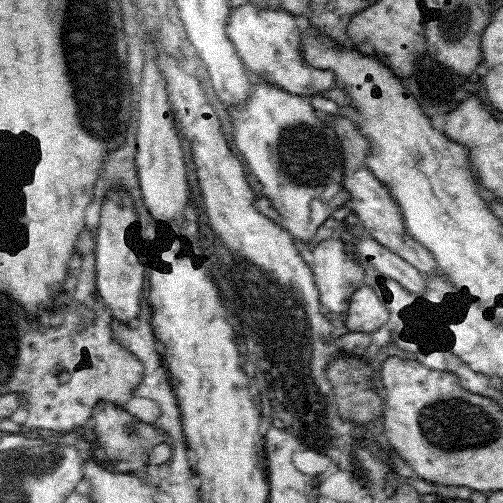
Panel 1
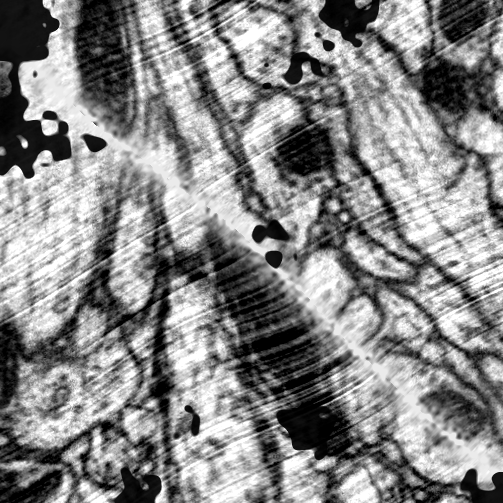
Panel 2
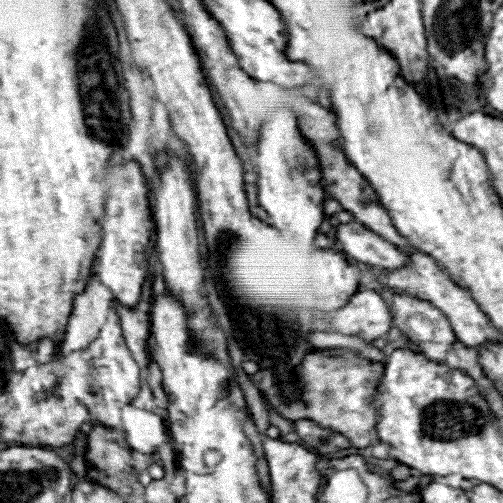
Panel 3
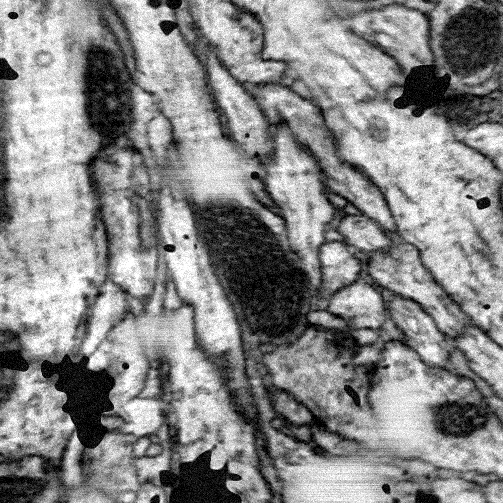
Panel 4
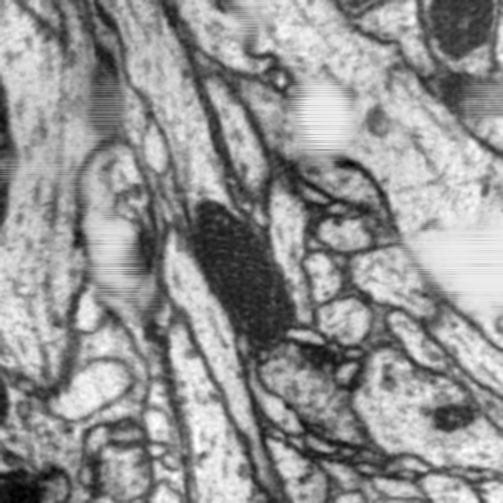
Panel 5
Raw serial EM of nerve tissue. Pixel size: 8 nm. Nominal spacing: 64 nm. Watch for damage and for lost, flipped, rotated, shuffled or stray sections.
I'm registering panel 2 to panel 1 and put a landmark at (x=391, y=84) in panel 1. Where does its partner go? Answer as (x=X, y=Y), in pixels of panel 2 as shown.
(x=395, y=80)

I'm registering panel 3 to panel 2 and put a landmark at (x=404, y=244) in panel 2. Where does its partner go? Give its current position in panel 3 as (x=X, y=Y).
(x=408, y=239)

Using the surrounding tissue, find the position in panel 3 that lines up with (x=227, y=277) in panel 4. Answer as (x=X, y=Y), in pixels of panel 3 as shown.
(x=216, y=289)

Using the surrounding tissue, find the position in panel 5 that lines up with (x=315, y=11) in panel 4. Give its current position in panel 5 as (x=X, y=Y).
(x=323, y=12)

